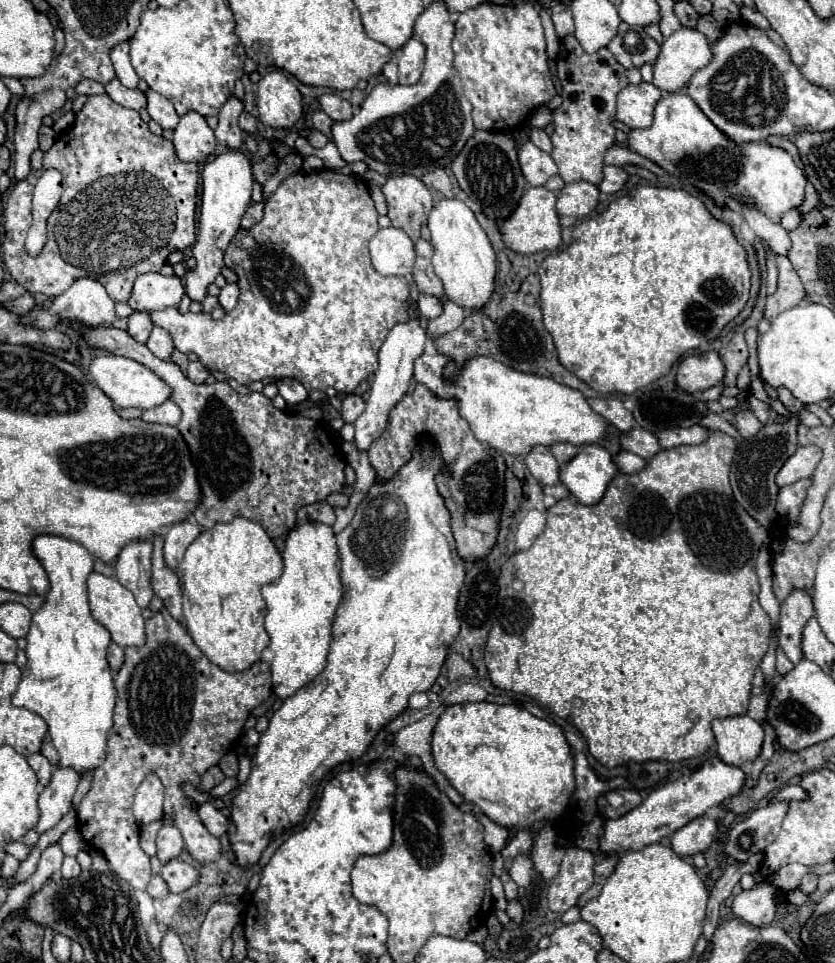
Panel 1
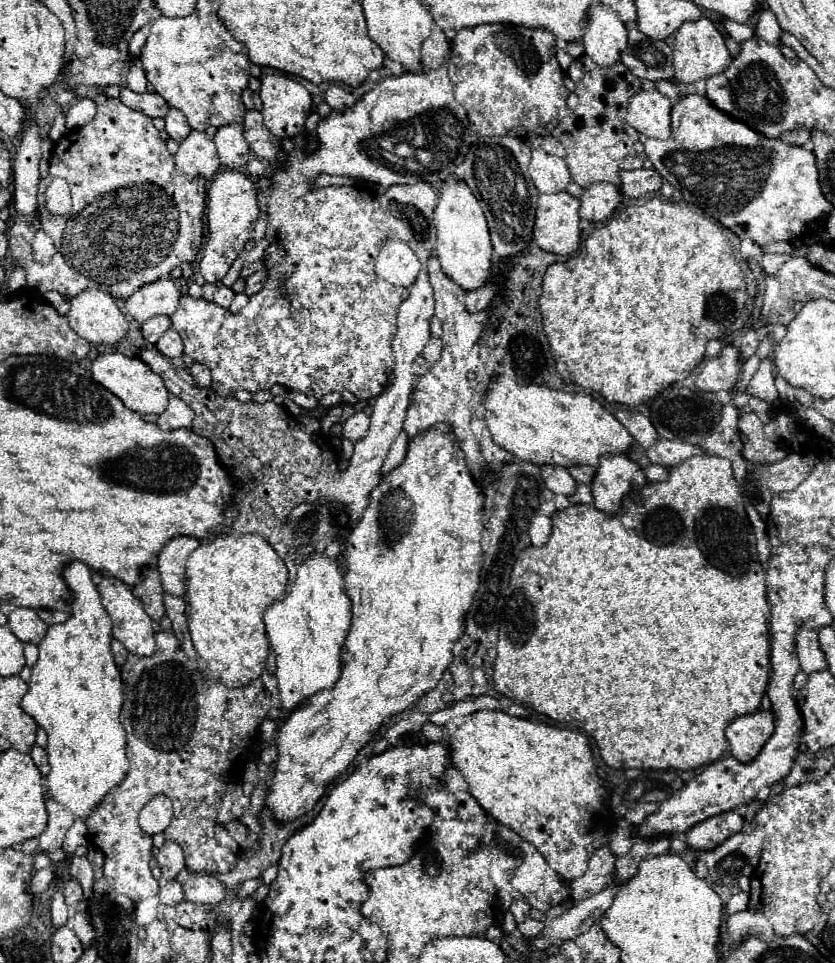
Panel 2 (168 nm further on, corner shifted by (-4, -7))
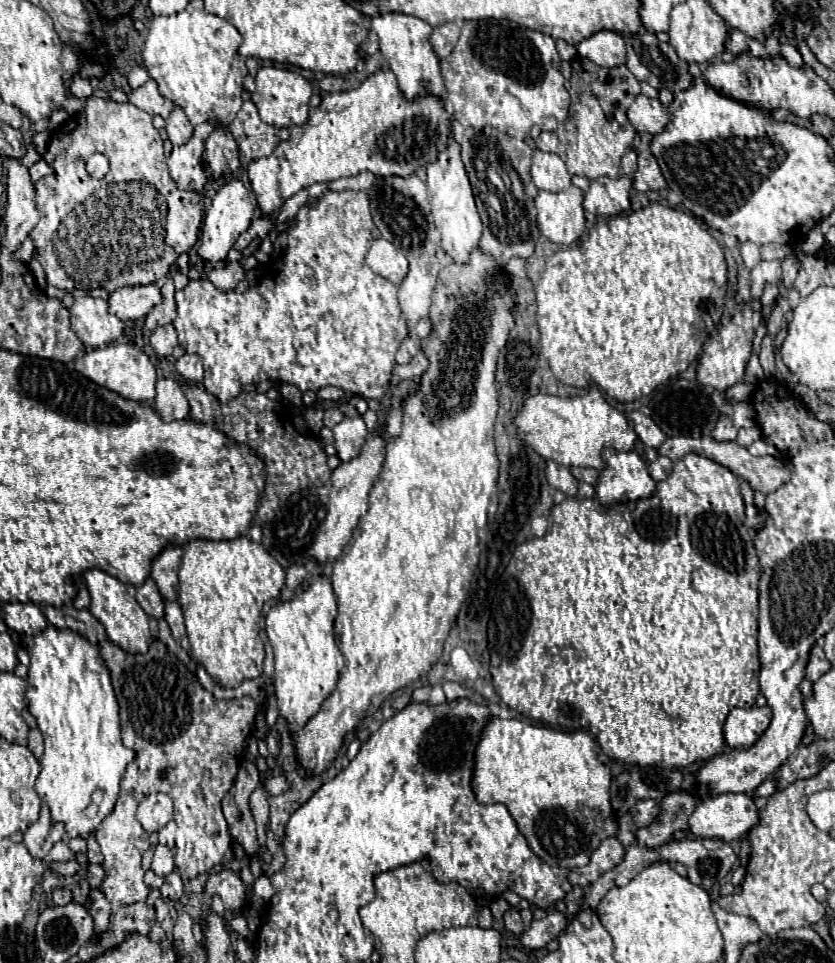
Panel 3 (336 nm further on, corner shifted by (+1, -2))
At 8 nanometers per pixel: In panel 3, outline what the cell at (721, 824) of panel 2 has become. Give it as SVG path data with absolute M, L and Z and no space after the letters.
M712 794L702 800L694 814L690 816L690 830L700 838L718 838L724 842L734 842L744 838L760 822L760 812L754 796L750 794Z

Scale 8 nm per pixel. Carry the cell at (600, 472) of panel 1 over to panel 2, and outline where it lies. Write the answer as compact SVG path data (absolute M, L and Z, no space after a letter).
M599 455L595 479L589 489L593 495L593 507L597 511L617 513L623 496L634 485L643 485L643 469L637 467L629 457L621 455Z

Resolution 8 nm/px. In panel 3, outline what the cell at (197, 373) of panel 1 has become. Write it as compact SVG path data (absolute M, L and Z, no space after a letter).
M184 354L182 358L176 360L176 372L180 376L184 376L184 380L202 382L204 368L202 368L202 362L200 362L200 358L196 354Z

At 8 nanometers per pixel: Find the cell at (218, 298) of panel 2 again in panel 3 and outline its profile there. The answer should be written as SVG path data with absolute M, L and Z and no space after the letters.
M230 262L224 268L214 268L208 272L208 280L218 288L218 290L232 290L236 288L236 284L246 276L246 270L242 268L242 264Z

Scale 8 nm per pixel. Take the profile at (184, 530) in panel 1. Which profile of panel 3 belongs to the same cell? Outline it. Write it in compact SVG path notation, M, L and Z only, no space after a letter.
M168 546L154 562L152 562L152 578L162 594L164 600L176 602L178 600L178 568L180 568L182 548Z

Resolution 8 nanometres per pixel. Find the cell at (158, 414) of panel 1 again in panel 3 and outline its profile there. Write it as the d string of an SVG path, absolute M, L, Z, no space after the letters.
M162 378L156 382L156 398L154 410L166 420L184 420L190 414L188 400L180 388L180 382L174 378Z

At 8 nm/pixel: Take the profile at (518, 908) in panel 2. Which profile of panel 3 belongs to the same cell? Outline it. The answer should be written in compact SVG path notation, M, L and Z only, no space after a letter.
M510 908L510 910L506 912L504 920L506 920L506 928L508 928L508 930L512 930L514 934L520 934L520 932L524 930L522 920L520 920L520 916L518 916L518 912L516 912L514 908Z

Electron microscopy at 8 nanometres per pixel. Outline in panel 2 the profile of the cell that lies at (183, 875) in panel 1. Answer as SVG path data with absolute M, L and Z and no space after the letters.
M191 873L187 881L181 883L185 901L191 903L219 903L223 899L223 885L213 875Z

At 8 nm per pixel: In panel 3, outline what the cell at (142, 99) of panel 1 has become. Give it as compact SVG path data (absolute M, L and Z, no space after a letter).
M148 80L142 88L132 90L132 92L128 94L128 98L130 98L130 102L132 102L136 108L140 108L140 110L144 110L144 112L148 112L148 114L152 114L152 116L154 116L154 114L160 114L162 118L168 118L170 110L176 108L174 102L170 102L168 98L164 98L164 96L158 92L156 80Z

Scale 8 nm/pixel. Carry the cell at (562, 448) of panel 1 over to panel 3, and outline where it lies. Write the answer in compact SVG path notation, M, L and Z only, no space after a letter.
M570 468L570 470L574 474L574 478L578 478L580 482L586 482L586 484L592 484L592 486L598 482L598 476L600 476L600 472L594 468Z

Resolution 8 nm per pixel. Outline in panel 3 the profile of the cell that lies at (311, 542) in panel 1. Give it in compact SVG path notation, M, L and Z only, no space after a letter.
M306 576L306 582L310 584L308 590L298 590L296 596L280 606L272 606L266 614L266 634L274 648L276 658L276 674L274 674L274 686L276 686L276 698L278 698L278 712L288 722L292 730L302 730L306 722L318 712L324 698L334 692L338 674L340 674L340 662L342 654L334 640L334 618L336 618L336 598L332 592L332 584L324 576Z

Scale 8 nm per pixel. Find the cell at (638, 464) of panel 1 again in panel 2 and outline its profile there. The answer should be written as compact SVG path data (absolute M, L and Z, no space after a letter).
M649 463L645 469L643 469L643 475L647 481L657 481L657 479L663 479L665 477L665 469L661 465L655 465L655 463Z

